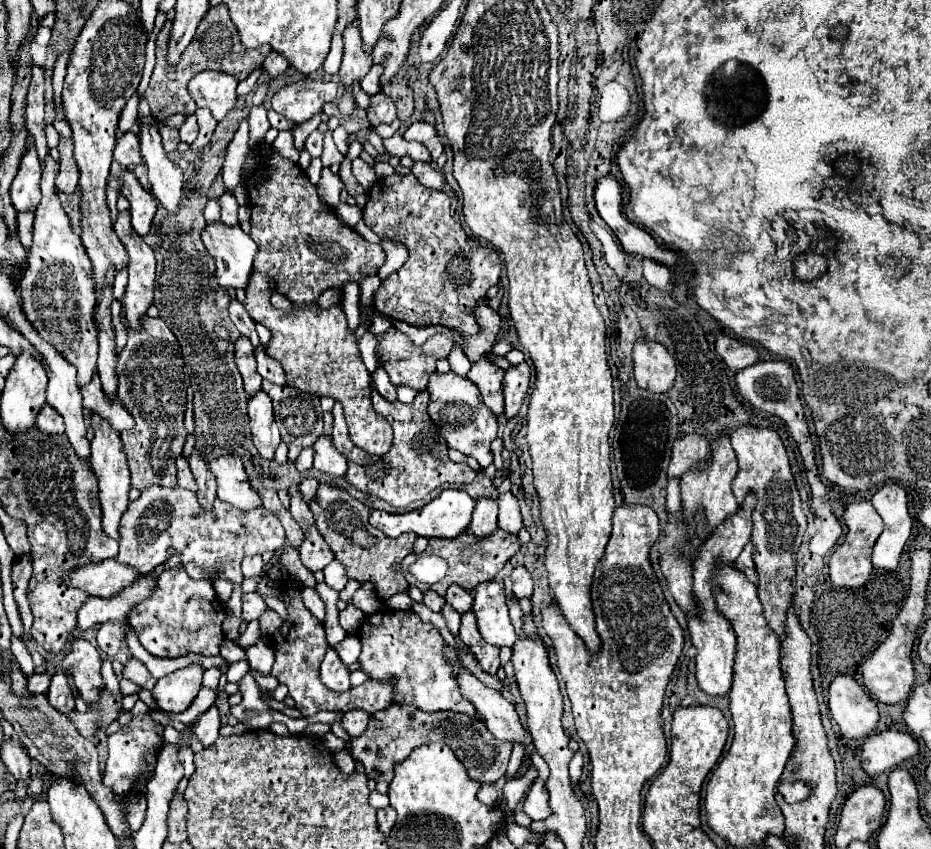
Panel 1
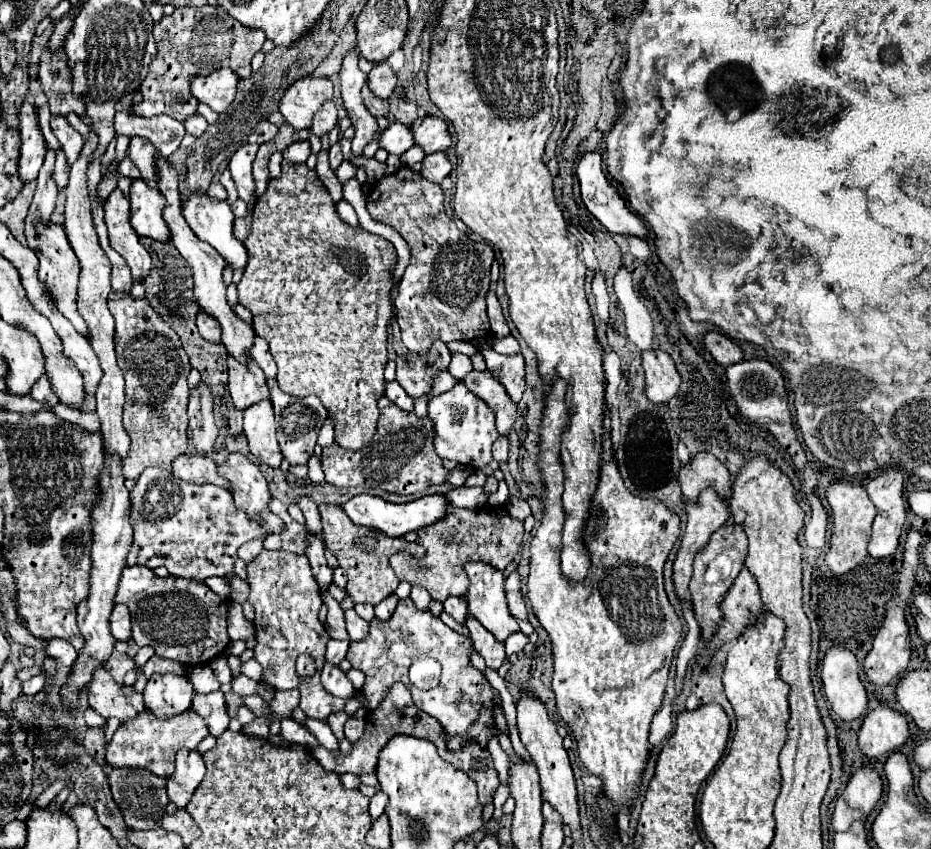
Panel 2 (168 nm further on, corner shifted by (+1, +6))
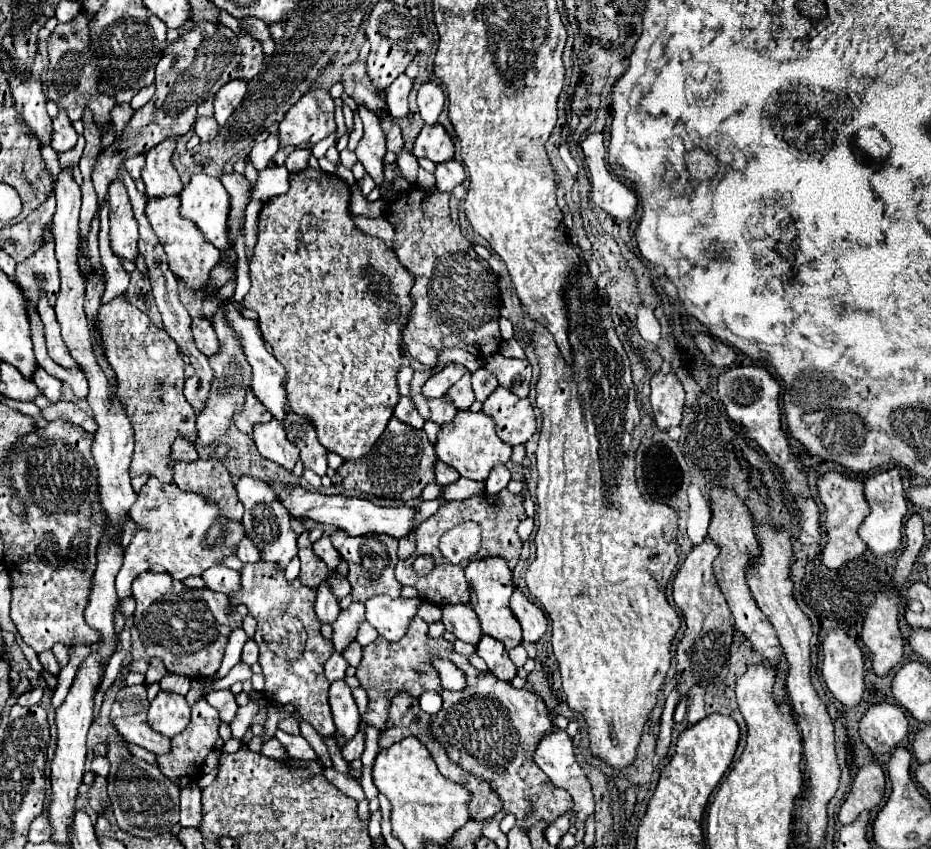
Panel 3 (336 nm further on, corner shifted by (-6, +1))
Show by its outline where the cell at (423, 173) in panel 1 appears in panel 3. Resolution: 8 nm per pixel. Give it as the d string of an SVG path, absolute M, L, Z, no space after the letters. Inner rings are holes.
M449 159L449 161L443 161L443 163L437 163L437 169L435 169L435 187L439 191L445 191L445 193L451 193L455 185L461 185L465 181L465 169L461 163L457 163L455 159Z

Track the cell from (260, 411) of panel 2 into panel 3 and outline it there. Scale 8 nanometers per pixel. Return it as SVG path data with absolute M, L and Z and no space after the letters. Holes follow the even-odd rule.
M271 419L269 423L257 423L253 429L253 441L259 449L259 453L265 459L271 459L291 471L295 463L299 461L299 451L289 443L285 437L285 431L277 419Z

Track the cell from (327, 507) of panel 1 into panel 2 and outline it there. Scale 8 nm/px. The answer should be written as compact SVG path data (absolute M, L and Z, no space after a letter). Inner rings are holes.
M328 504L320 506L324 542L326 542L328 550L338 558L340 568L344 568L346 574L348 574L348 584L346 584L348 596L354 602L368 602L368 604L374 606L374 604L382 602L384 598L388 598L390 594L394 594L394 590L400 582L396 578L394 570L390 568L388 558L392 554L396 554L398 550L408 550L413 557L422 558L426 553L425 549L416 542L404 542L402 538L390 538L390 536L382 534L380 530L366 528L366 526L356 526L342 512L344 510L340 506L328 506Z

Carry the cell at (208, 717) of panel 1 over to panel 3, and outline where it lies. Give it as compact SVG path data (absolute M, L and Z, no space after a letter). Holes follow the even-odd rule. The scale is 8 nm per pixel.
M225 689L225 691L211 691L211 693L207 693L205 699L207 699L207 703L211 707L215 707L219 711L221 721L225 721L225 723L233 721L235 713L237 713L237 703L235 703L235 697L233 697L233 693L229 689Z

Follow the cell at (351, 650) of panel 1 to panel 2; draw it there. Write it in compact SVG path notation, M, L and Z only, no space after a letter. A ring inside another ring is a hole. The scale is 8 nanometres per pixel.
M330 640L328 648L326 648L326 662L338 666L338 662L346 658L346 652L348 652L346 640Z

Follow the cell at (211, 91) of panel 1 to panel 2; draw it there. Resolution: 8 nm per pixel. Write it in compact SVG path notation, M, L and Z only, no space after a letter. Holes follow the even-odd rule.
M220 68L208 76L198 76L192 80L192 94L208 104L214 112L222 114L234 102L238 76L232 70Z

